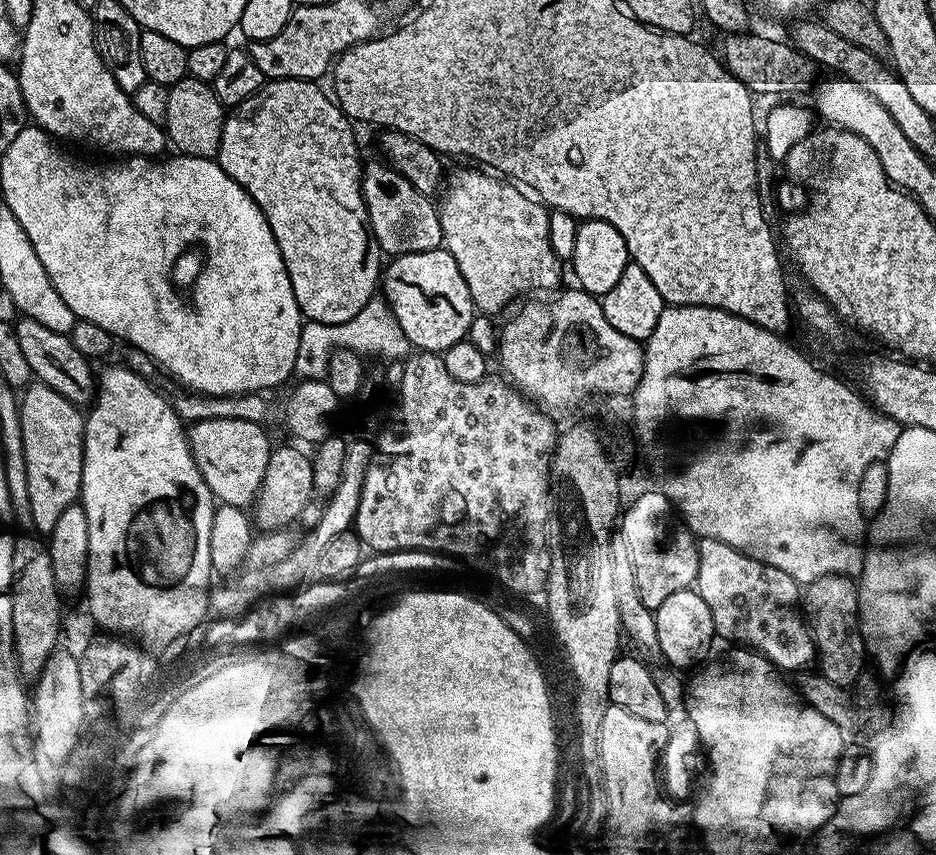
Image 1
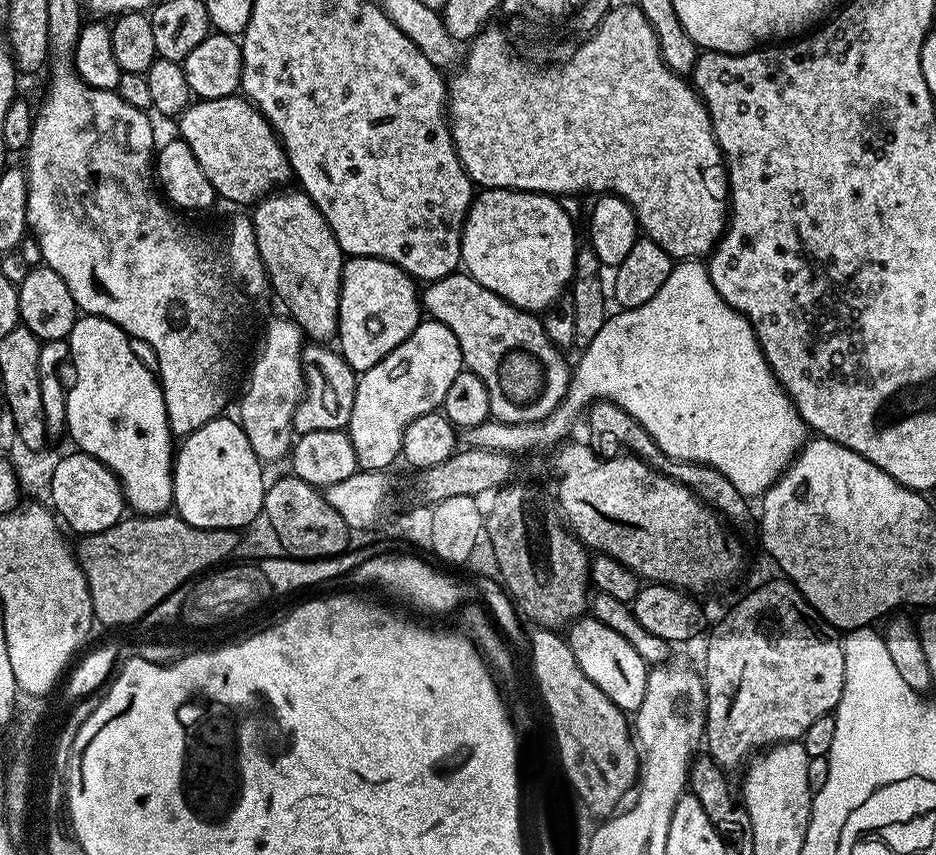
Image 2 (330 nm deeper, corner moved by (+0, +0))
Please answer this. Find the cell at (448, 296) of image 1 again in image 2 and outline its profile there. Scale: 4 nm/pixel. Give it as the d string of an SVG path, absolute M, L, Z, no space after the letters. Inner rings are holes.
M354 256L344 261L340 279L338 310L338 351L352 371L359 374L370 370L390 350L394 350L420 325L422 296L417 281L397 264L373 256Z

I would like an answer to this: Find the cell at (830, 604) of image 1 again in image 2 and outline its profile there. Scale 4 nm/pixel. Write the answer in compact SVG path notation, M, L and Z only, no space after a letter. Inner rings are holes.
M779 579L768 580L749 596L742 597L708 636L702 667L708 699L706 752L725 770L743 765L773 744L800 740L818 718L835 713L836 703L842 698L844 642L841 633L820 617L791 580Z

